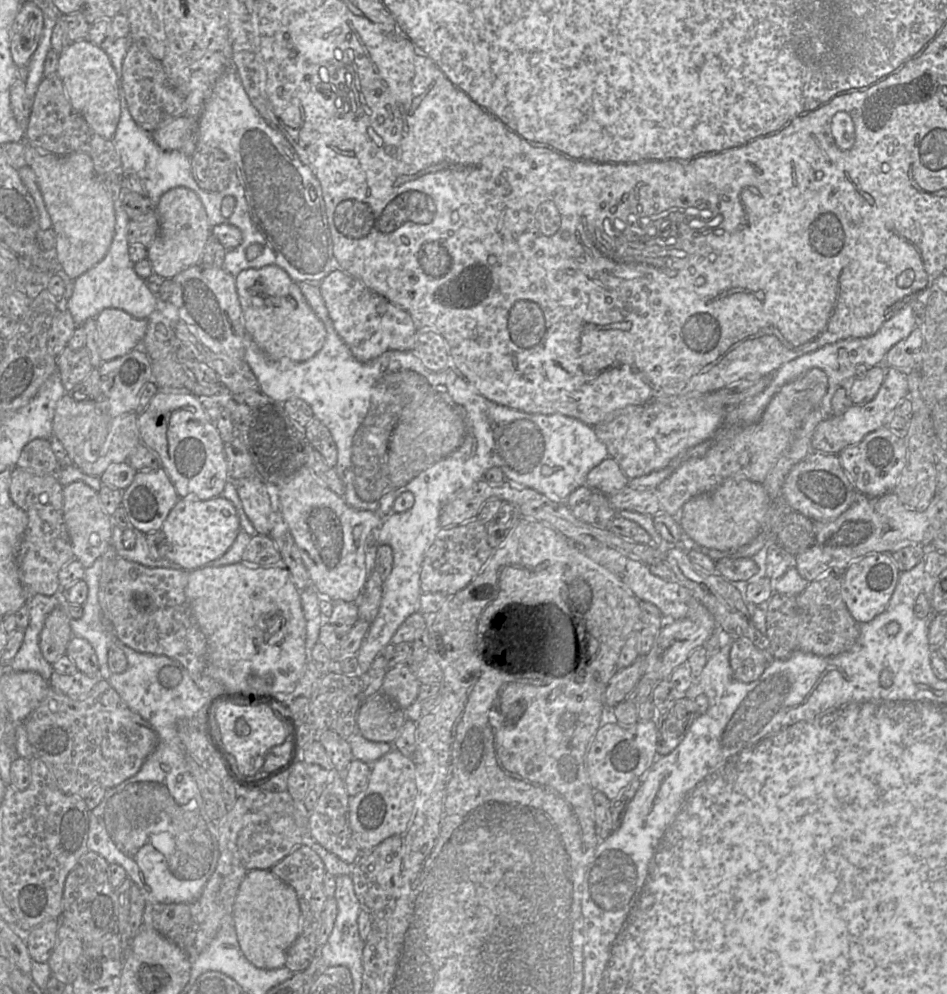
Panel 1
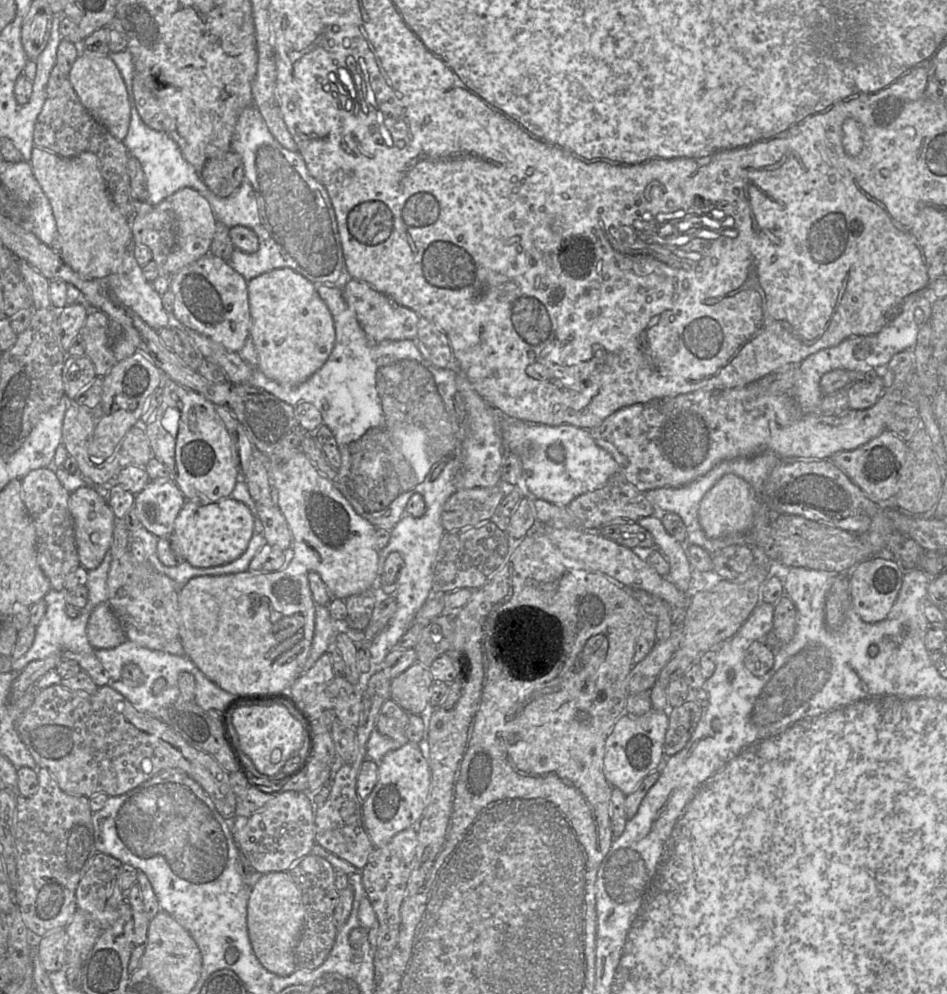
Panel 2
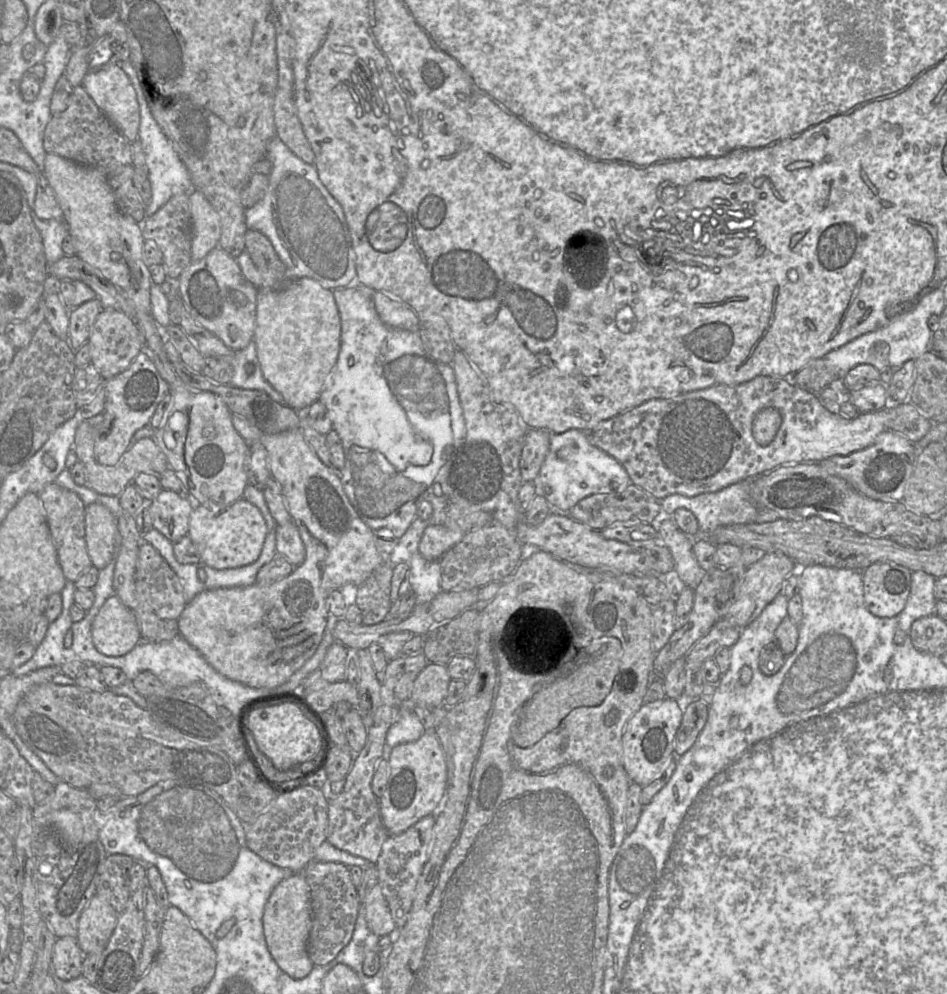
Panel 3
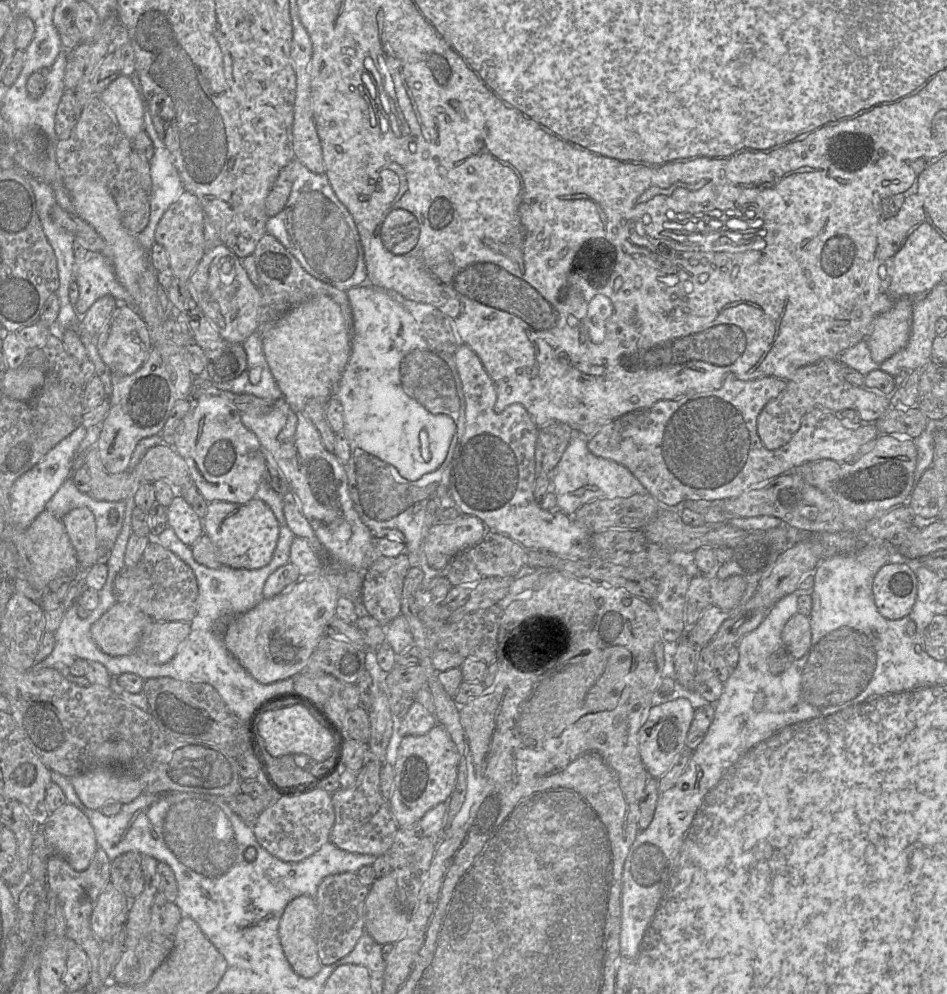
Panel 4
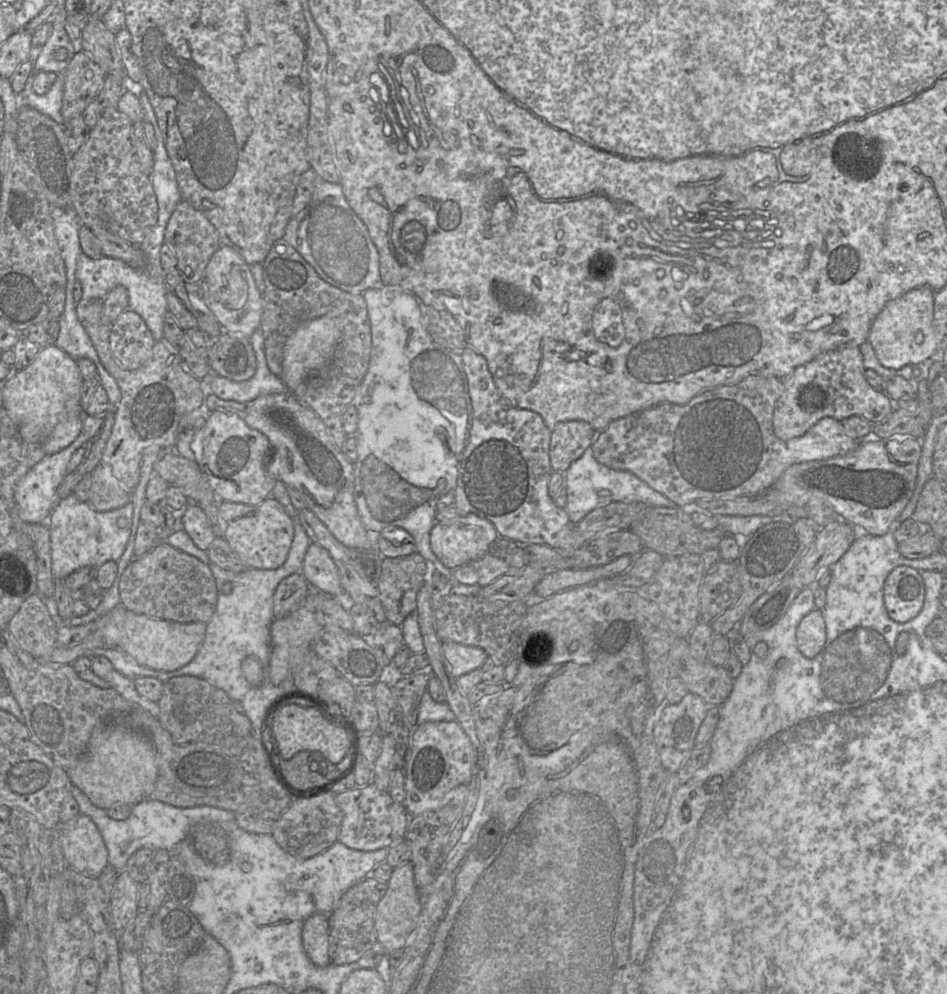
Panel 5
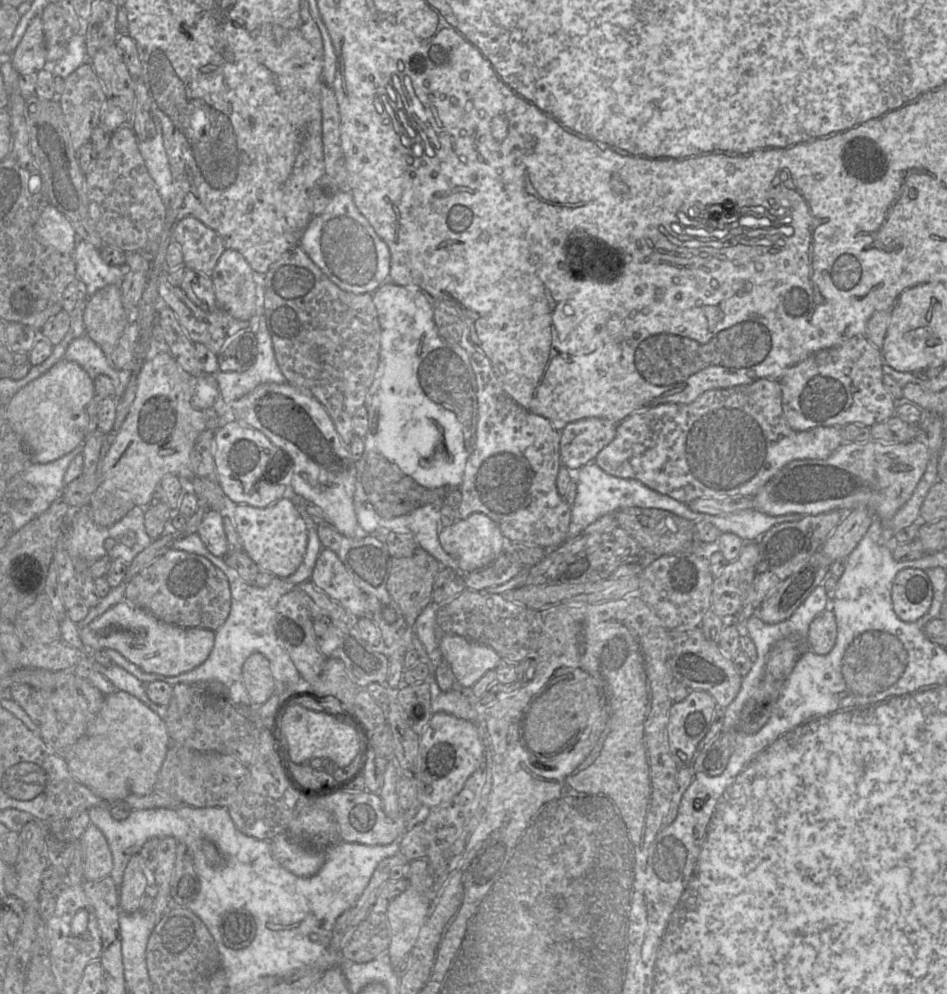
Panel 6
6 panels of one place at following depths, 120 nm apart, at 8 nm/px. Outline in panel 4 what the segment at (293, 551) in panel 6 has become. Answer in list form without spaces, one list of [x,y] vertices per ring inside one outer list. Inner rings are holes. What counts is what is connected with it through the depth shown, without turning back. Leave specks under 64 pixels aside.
[[[253,498],[246,503],[210,502],[202,523],[204,534],[213,543],[223,566],[259,569],[271,562],[279,538],[280,524],[262,500]]]

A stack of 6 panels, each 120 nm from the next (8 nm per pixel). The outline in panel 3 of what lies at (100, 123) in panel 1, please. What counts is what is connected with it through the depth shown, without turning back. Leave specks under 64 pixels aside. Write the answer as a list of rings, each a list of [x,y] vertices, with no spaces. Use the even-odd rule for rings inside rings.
[[[108,63],[100,66],[99,69],[91,69],[84,77],[82,87],[130,143],[138,139],[140,109],[136,91],[129,77],[119,65]]]

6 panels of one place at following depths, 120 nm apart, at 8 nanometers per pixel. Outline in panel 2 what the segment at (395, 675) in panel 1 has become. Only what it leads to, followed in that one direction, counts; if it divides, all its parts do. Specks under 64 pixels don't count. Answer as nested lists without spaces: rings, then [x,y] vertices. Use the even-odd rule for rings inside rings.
[[[415,663],[391,681],[390,698],[408,714],[426,715],[433,683],[429,667]]]

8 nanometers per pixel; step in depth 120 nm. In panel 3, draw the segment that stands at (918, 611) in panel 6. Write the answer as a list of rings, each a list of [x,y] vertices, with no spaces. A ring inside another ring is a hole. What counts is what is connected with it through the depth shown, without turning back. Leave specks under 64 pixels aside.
[[[878,562],[862,570],[866,608],[879,618],[898,615],[911,590],[911,571],[896,563]]]

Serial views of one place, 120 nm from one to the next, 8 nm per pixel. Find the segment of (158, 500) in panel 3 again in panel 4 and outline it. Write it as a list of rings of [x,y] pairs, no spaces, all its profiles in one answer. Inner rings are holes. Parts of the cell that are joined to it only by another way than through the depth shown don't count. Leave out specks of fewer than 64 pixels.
[[[176,495],[167,509],[168,527],[172,528],[177,537],[187,546],[191,547],[199,537],[204,534],[202,519],[195,513],[193,508],[183,499]]]

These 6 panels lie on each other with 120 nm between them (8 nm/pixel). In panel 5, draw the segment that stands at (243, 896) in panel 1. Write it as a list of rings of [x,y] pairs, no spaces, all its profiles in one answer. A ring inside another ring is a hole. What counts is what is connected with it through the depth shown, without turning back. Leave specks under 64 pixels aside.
[[[314,914],[308,917],[302,929],[302,944],[310,960],[317,966],[329,965],[328,915]]]

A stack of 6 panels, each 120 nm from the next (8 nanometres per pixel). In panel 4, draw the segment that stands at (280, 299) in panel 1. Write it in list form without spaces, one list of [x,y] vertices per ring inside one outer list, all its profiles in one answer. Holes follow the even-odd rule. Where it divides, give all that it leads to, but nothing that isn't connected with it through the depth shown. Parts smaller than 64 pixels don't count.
[[[328,296],[308,300],[283,315],[262,338],[269,369],[289,406],[302,412],[309,401],[327,402],[334,394],[351,353],[351,325]]]

